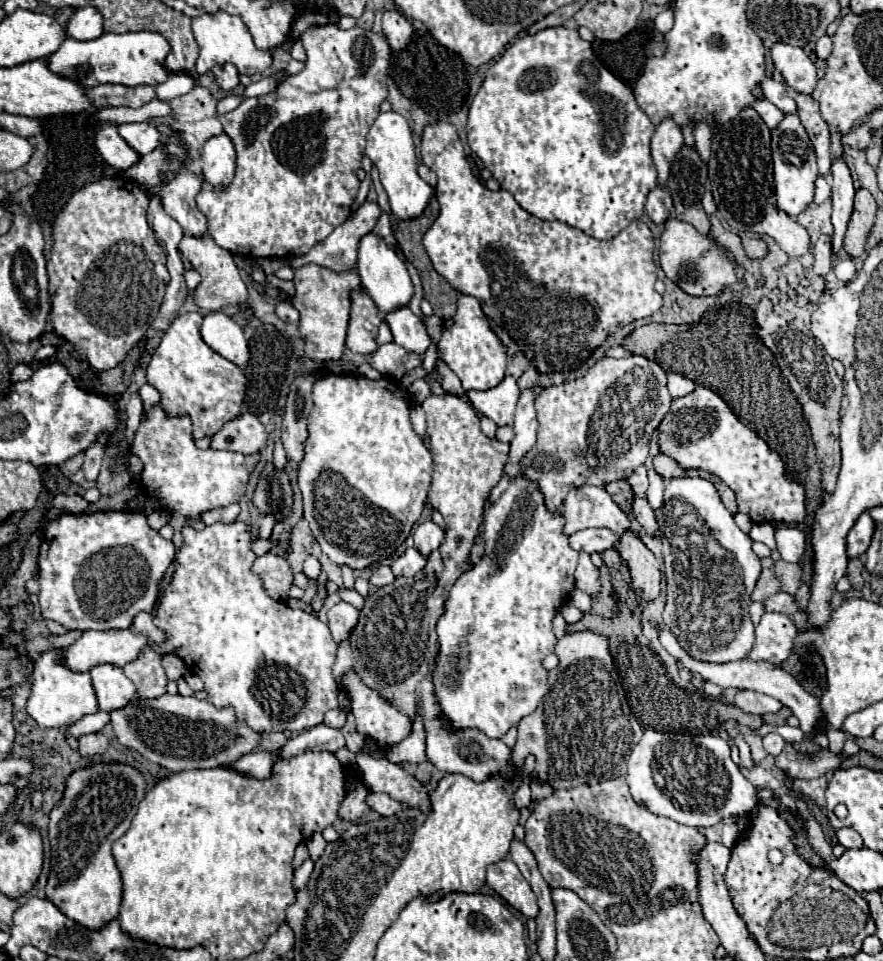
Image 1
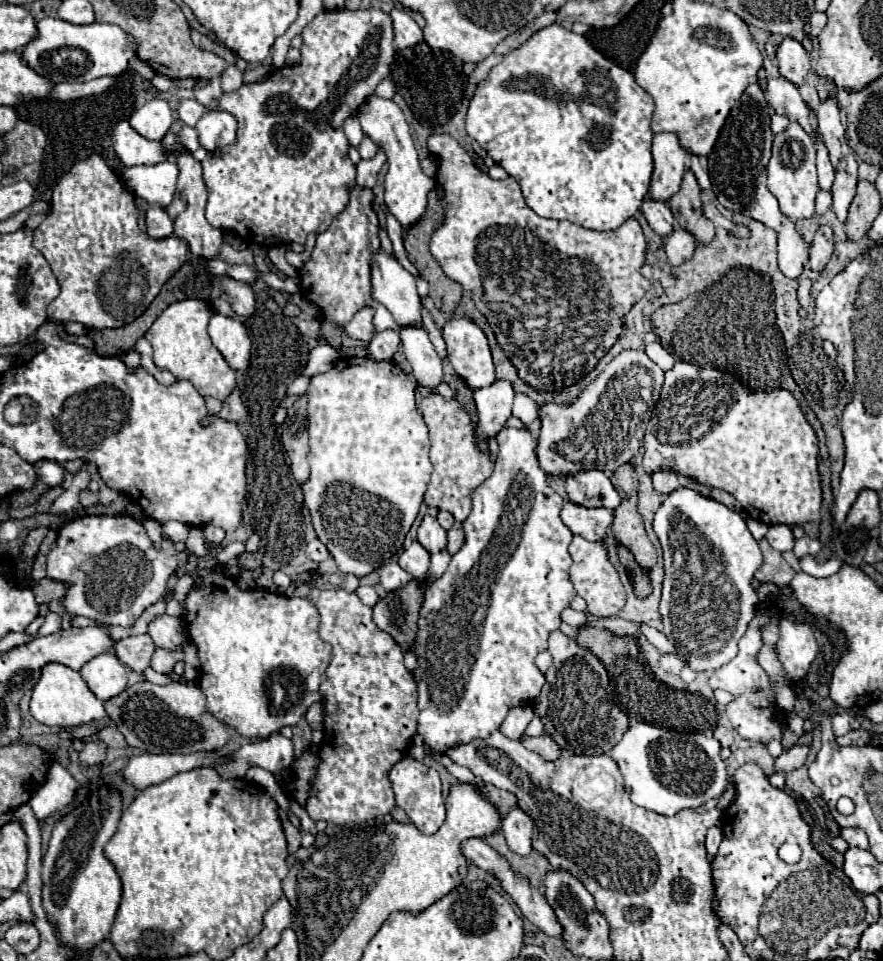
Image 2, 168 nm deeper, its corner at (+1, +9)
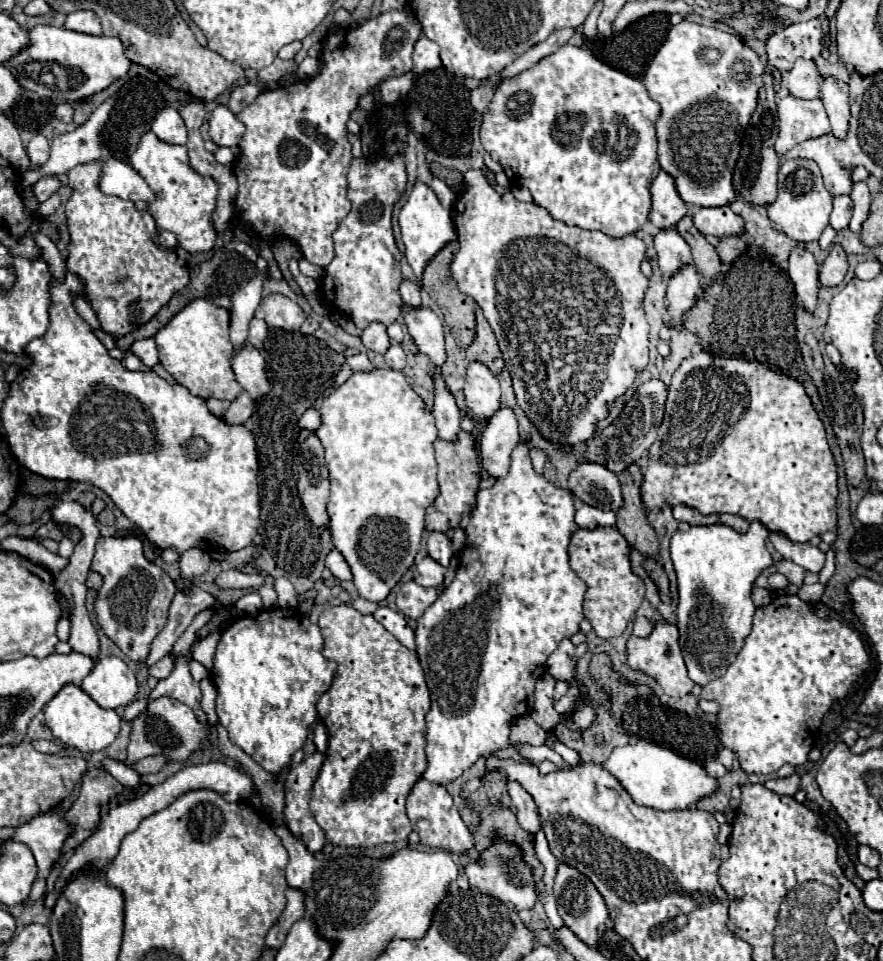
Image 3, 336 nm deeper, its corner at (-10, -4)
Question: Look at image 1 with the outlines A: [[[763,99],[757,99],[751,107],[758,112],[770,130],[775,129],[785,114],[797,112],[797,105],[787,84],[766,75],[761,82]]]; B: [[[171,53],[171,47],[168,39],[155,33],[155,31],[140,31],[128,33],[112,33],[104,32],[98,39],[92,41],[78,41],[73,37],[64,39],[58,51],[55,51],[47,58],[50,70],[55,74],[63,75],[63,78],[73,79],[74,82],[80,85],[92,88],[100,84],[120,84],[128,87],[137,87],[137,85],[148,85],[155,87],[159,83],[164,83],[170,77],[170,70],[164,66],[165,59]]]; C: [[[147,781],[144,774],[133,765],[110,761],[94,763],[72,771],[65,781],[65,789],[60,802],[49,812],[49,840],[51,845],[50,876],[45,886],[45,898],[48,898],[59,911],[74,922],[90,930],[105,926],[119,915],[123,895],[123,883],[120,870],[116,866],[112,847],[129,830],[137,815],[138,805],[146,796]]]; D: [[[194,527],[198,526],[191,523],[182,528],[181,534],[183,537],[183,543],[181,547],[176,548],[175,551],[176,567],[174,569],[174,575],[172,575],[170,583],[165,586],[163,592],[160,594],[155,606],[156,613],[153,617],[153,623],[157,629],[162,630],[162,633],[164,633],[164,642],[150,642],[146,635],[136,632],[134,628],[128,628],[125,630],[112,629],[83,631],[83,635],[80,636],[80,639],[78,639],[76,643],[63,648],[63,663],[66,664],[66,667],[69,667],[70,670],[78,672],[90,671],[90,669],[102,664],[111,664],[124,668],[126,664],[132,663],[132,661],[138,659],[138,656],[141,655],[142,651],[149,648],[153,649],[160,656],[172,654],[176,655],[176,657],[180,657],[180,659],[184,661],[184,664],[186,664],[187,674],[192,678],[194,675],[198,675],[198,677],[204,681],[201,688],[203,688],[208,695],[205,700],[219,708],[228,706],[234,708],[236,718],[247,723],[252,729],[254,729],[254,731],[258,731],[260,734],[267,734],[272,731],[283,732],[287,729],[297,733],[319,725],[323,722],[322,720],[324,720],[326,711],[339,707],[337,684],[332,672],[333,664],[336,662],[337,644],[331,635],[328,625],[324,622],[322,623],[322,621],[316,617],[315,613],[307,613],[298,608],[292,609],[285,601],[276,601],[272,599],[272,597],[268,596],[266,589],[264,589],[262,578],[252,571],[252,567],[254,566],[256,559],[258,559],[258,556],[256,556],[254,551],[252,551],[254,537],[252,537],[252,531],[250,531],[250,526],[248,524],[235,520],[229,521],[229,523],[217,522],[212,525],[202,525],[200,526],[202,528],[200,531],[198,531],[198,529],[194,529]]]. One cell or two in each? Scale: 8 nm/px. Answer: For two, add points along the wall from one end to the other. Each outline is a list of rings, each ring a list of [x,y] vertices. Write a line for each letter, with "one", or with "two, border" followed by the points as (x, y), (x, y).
A: two, border (764, 98), (773, 102), (785, 113)
B: one
C: one
D: one

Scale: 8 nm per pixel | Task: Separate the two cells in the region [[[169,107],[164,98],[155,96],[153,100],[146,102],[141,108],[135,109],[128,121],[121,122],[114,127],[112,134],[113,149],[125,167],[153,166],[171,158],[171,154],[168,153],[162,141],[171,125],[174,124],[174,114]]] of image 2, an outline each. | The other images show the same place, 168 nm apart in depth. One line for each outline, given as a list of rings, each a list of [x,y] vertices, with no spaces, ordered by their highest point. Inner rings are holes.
[[[154,97],[133,111],[128,118],[131,127],[148,140],[162,141],[174,124],[174,114],[164,98]]]
[[[129,121],[114,127],[112,134],[113,149],[125,167],[135,165],[153,166],[171,158],[163,141],[148,140],[141,136]]]

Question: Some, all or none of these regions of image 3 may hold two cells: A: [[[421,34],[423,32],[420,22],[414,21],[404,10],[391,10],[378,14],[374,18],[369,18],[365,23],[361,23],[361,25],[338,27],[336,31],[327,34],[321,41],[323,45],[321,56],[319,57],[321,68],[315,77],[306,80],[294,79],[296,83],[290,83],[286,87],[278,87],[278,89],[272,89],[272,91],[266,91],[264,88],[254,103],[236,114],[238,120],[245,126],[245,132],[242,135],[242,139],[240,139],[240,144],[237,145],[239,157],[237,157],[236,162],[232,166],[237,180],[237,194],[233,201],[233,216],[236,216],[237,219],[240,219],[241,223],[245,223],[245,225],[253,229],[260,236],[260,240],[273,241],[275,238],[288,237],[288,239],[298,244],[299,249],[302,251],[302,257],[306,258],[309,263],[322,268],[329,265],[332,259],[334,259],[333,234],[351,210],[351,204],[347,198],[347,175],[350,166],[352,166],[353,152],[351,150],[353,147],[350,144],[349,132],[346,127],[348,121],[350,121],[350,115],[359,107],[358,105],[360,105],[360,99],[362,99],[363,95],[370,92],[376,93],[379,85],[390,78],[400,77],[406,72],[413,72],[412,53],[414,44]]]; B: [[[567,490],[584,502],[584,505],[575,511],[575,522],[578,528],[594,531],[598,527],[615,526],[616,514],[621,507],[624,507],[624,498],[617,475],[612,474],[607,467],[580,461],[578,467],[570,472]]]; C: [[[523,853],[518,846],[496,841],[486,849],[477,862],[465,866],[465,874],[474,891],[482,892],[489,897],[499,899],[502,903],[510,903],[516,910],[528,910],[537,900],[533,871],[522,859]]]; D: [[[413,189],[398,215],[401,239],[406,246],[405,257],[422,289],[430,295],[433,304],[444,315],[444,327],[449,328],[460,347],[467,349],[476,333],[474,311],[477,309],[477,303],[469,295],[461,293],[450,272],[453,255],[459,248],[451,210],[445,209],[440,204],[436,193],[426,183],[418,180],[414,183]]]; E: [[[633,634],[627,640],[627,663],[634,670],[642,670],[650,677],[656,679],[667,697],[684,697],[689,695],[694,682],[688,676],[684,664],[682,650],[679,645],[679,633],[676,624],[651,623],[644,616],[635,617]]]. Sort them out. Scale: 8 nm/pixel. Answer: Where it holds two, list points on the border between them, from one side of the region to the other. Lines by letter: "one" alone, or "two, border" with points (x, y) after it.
A: one
B: two, border (584, 504), (590, 504), (601, 510), (611, 510), (615, 514)
C: one
D: two, border (456, 240), (450, 240), (423, 267), (420, 282)
E: two, border (653, 623), (651, 633), (646, 637), (638, 637), (633, 633)

